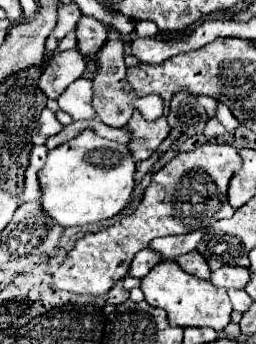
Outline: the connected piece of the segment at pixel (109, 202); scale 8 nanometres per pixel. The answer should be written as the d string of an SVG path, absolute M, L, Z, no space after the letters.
M85 130L77 138L49 150L47 164L37 172L41 186L41 208L57 224L89 226L119 214L133 192L135 162L127 146L105 140L93 130Z

